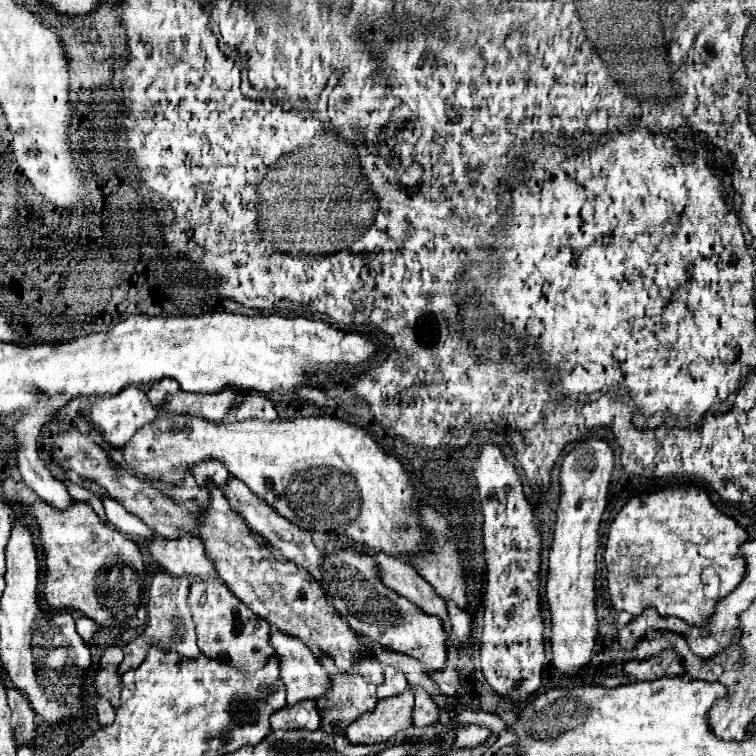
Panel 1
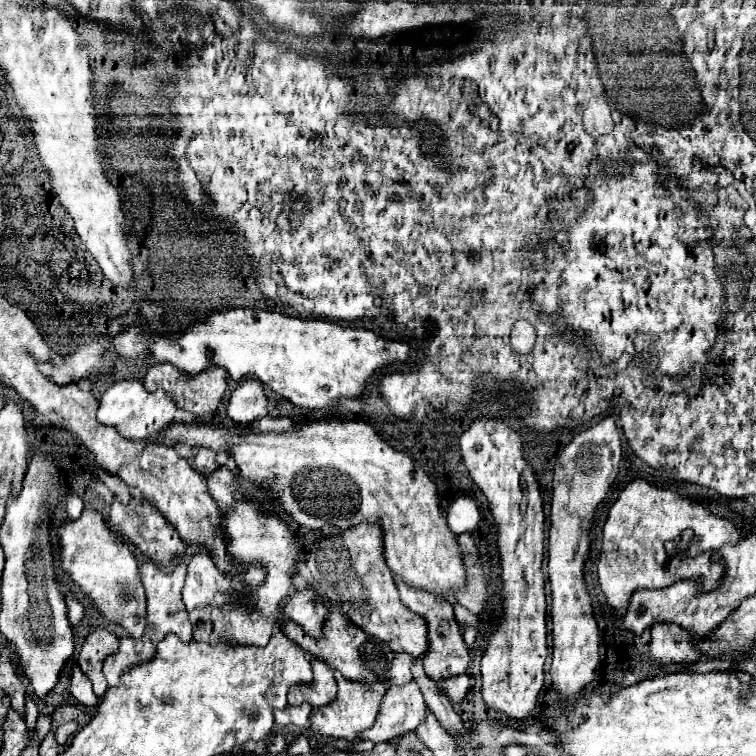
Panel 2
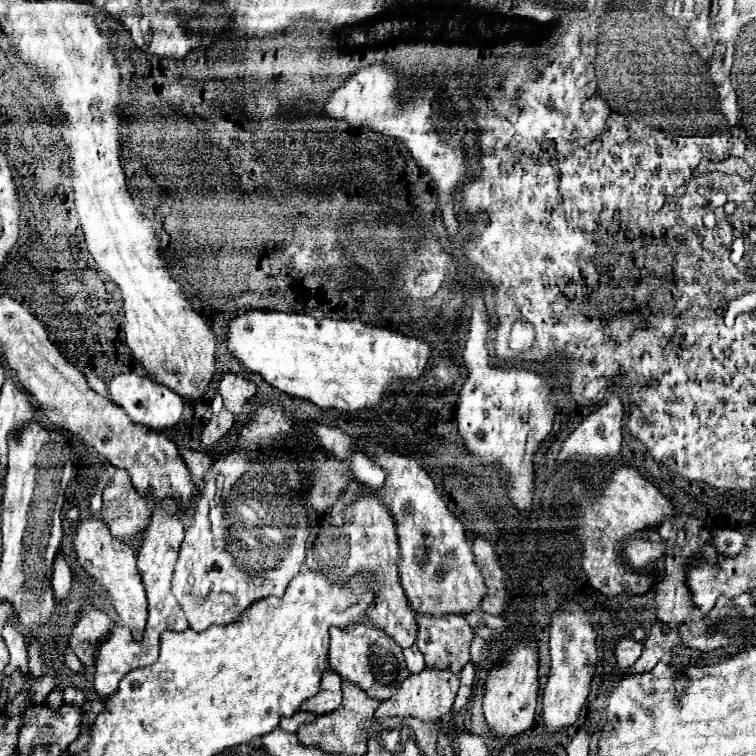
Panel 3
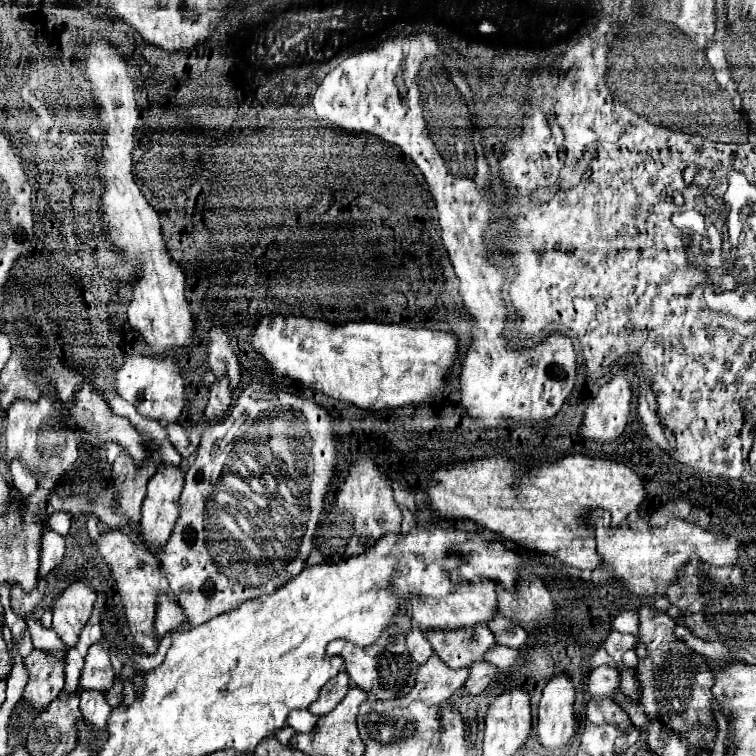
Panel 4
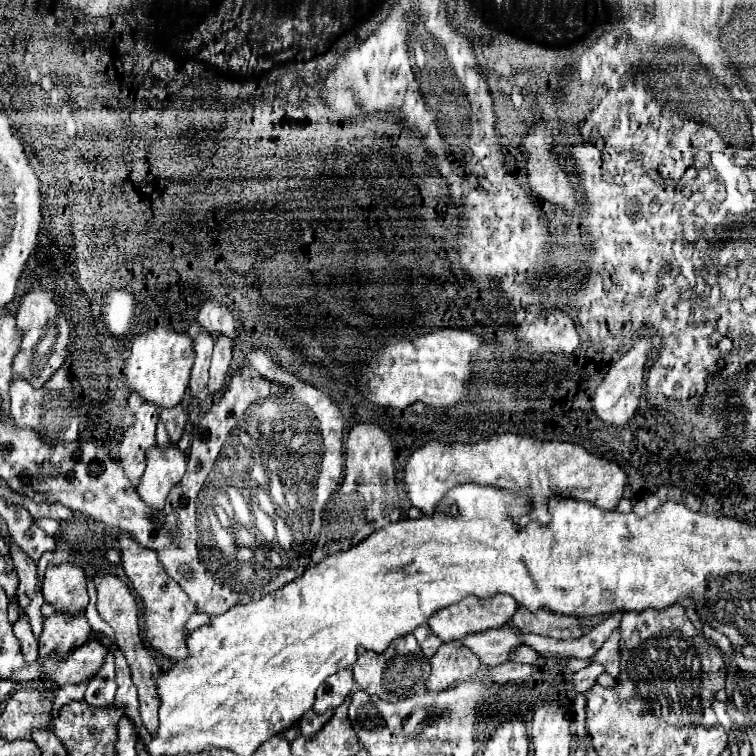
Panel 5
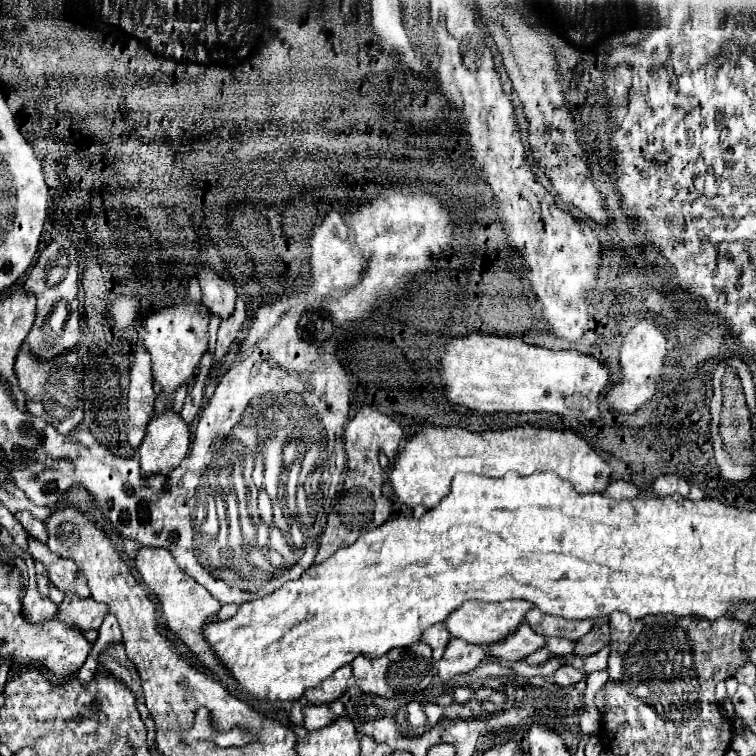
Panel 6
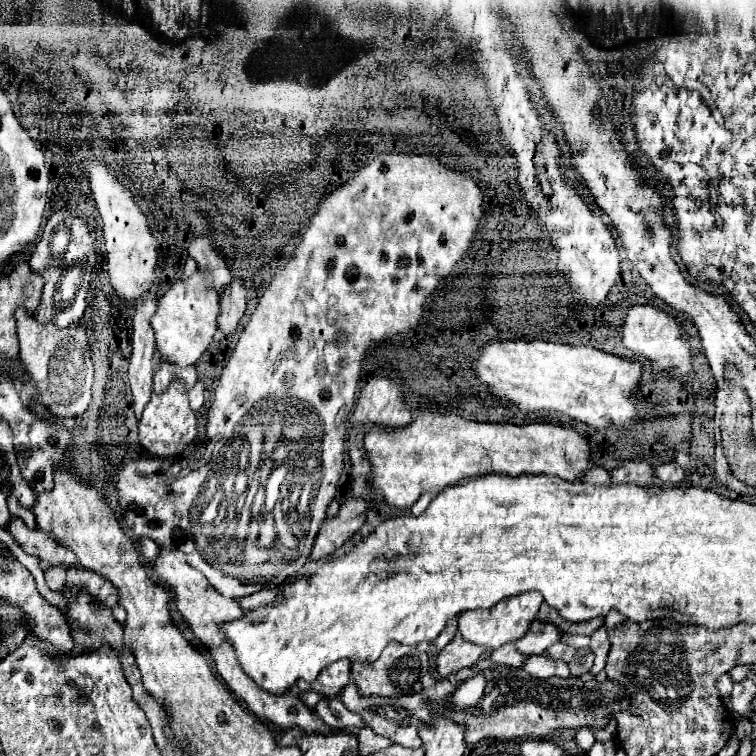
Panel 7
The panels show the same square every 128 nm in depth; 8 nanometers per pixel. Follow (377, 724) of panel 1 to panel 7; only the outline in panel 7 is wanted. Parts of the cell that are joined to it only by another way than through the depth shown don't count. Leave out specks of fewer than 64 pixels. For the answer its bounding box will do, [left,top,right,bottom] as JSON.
[436,634,484,678]

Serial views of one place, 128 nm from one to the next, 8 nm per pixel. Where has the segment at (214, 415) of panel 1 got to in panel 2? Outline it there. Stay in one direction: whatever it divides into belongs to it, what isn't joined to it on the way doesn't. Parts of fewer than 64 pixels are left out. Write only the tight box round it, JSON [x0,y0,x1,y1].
[144,364,228,416]

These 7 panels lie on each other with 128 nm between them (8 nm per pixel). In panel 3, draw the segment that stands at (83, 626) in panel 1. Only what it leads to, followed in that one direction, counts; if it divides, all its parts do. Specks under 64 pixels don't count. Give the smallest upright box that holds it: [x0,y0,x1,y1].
[52,552,72,600]

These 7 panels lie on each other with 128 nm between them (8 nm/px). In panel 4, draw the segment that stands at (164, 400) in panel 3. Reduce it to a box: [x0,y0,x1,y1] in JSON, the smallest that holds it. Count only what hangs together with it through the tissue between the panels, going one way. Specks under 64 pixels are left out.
[116,356,184,422]

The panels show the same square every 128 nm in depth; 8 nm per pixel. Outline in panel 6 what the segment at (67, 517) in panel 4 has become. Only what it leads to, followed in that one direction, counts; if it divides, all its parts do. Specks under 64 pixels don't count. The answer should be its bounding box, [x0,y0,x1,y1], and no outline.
[16,512,48,542]

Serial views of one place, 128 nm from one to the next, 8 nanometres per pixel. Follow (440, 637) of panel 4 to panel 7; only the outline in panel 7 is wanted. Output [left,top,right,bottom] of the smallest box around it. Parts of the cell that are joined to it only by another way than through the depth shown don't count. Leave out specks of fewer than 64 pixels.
[516,620,564,654]

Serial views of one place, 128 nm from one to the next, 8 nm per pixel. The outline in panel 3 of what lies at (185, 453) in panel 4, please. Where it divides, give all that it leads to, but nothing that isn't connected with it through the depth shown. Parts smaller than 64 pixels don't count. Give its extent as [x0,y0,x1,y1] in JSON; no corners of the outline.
[184,452,214,480]

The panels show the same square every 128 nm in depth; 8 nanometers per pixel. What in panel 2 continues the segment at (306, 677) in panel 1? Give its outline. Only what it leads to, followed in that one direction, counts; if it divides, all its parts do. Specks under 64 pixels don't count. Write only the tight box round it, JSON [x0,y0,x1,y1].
[288,656,336,706]

